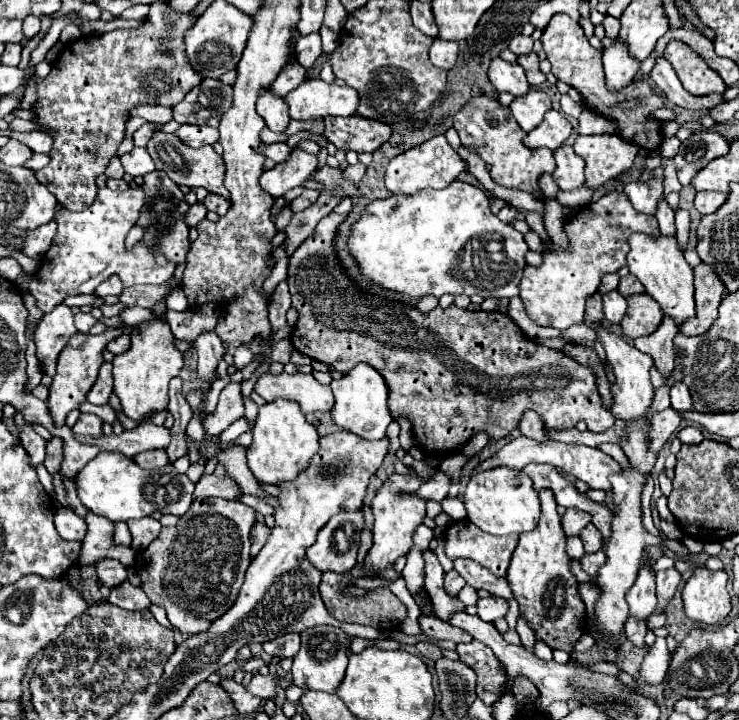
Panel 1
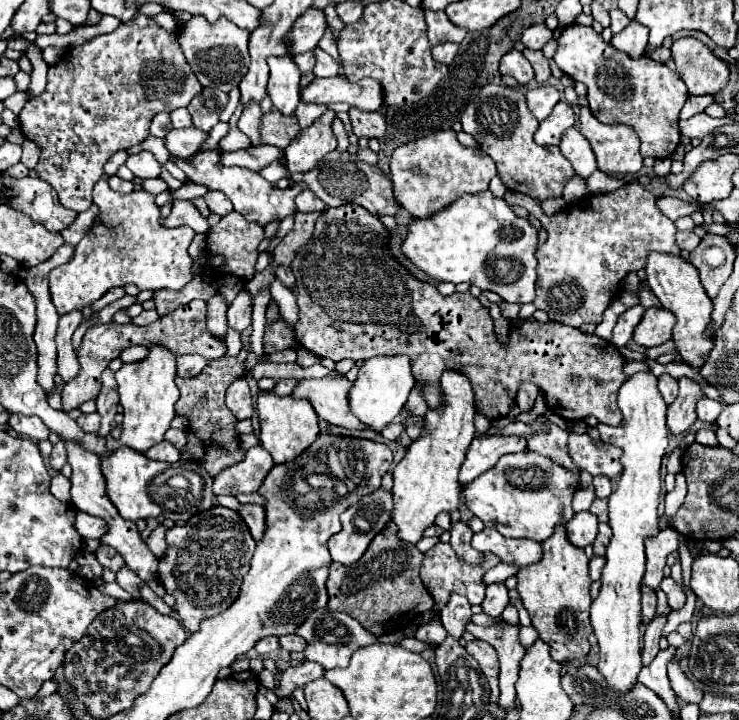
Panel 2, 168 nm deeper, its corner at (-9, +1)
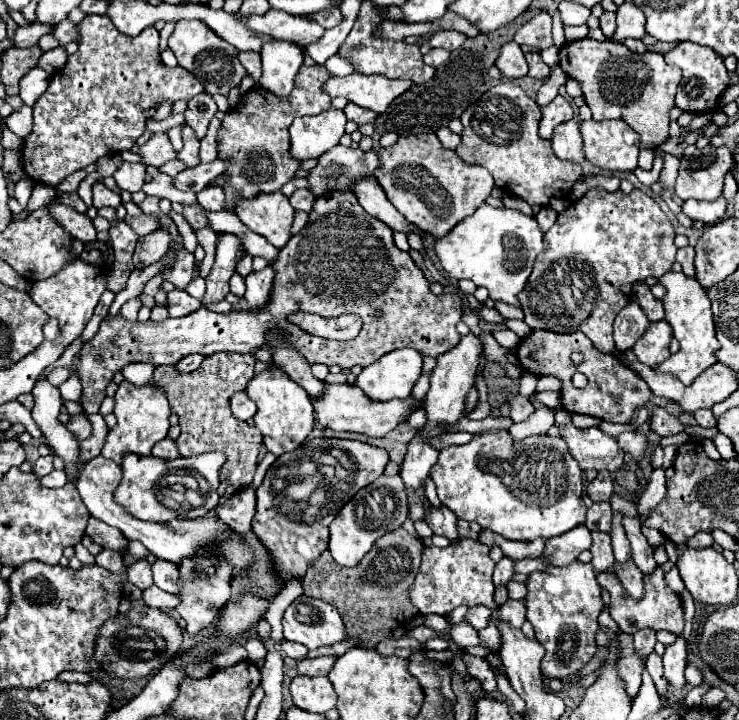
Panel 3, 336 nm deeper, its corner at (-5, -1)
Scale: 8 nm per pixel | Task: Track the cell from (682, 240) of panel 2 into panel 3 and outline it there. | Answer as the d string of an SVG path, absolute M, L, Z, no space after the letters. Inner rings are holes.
M685 246L685 248L679 248L679 250L677 250L677 262L683 266L683 272L685 272L687 276L693 276L693 274L695 274L693 256L695 256L693 246Z

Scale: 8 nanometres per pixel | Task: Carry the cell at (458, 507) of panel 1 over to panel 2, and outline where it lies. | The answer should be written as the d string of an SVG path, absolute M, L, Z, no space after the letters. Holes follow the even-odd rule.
M445 370L439 378L439 388L443 390L441 404L427 410L421 436L413 440L405 452L405 458L393 470L393 522L399 528L399 538L409 544L417 544L421 540L423 530L433 524L439 512L457 510L461 502L461 486L457 474L475 436L475 394L469 378L463 372Z

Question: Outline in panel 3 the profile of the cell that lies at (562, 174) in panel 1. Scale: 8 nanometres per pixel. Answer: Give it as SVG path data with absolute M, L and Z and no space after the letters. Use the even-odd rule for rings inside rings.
M569 120L565 124L559 124L553 132L551 142L553 142L553 150L555 150L557 158L573 162L573 164L583 164L585 162L583 140L581 140L577 120Z

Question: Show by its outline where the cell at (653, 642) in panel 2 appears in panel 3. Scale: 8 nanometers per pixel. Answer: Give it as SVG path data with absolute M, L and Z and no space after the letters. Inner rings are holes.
M631 654L629 658L623 658L619 660L619 676L625 680L625 686L627 686L627 694L631 698L637 696L639 688L641 688L641 676L643 676L643 658L639 654Z

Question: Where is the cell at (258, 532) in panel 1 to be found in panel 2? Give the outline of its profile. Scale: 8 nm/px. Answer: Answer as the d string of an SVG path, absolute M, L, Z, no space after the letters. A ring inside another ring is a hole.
M243 504L243 506L239 506L237 514L247 524L251 536L255 540L259 540L261 534L263 534L263 526L265 526L265 522L263 522L263 506L259 506L259 504Z

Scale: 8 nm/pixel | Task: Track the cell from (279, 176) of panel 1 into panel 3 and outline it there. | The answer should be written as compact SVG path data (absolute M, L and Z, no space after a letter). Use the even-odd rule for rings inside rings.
M327 110L317 116L299 116L293 120L289 134L291 134L291 148L289 154L303 162L309 158L319 158L327 148L339 144L341 136L345 134L347 118L341 110Z

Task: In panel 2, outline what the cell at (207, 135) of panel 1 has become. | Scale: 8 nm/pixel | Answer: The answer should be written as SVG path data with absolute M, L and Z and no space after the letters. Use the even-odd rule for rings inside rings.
M193 126L187 130L171 130L163 140L171 154L171 158L189 158L199 150L203 140L207 138L207 132L195 130Z

